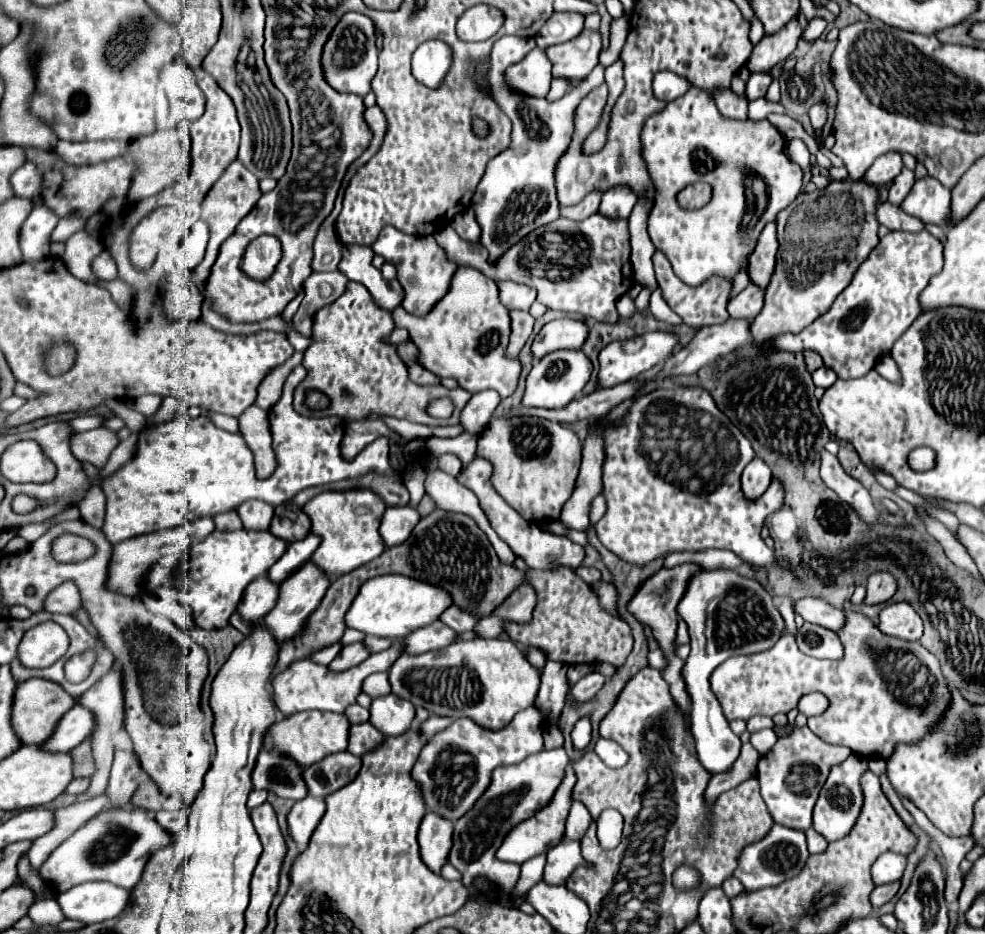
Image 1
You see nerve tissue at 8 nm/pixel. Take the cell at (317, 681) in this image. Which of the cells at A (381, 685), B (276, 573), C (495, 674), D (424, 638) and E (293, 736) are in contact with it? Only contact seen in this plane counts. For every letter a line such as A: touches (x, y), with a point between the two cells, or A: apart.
A: touches (371, 674)
B: apart
C: touches (394, 662)
D: touches (401, 645)
E: touches (313, 709)

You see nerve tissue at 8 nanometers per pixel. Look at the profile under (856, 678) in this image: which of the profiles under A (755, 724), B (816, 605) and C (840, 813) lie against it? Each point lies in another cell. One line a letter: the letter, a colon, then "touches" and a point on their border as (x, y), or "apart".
A: touches (759, 715)
B: touches (845, 621)
C: touches (859, 755)

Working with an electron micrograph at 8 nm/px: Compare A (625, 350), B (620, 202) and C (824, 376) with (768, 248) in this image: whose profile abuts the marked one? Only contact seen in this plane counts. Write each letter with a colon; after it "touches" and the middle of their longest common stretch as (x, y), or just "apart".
A: apart
B: apart
C: apart

